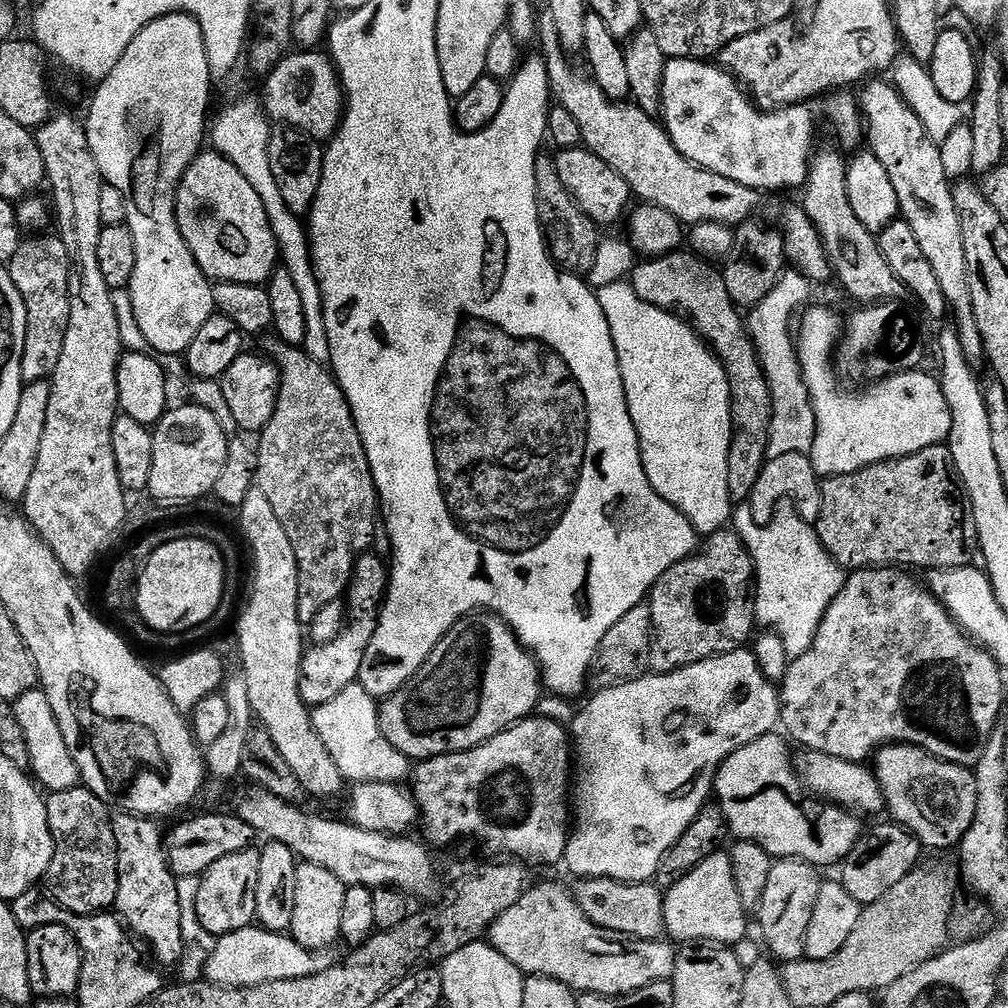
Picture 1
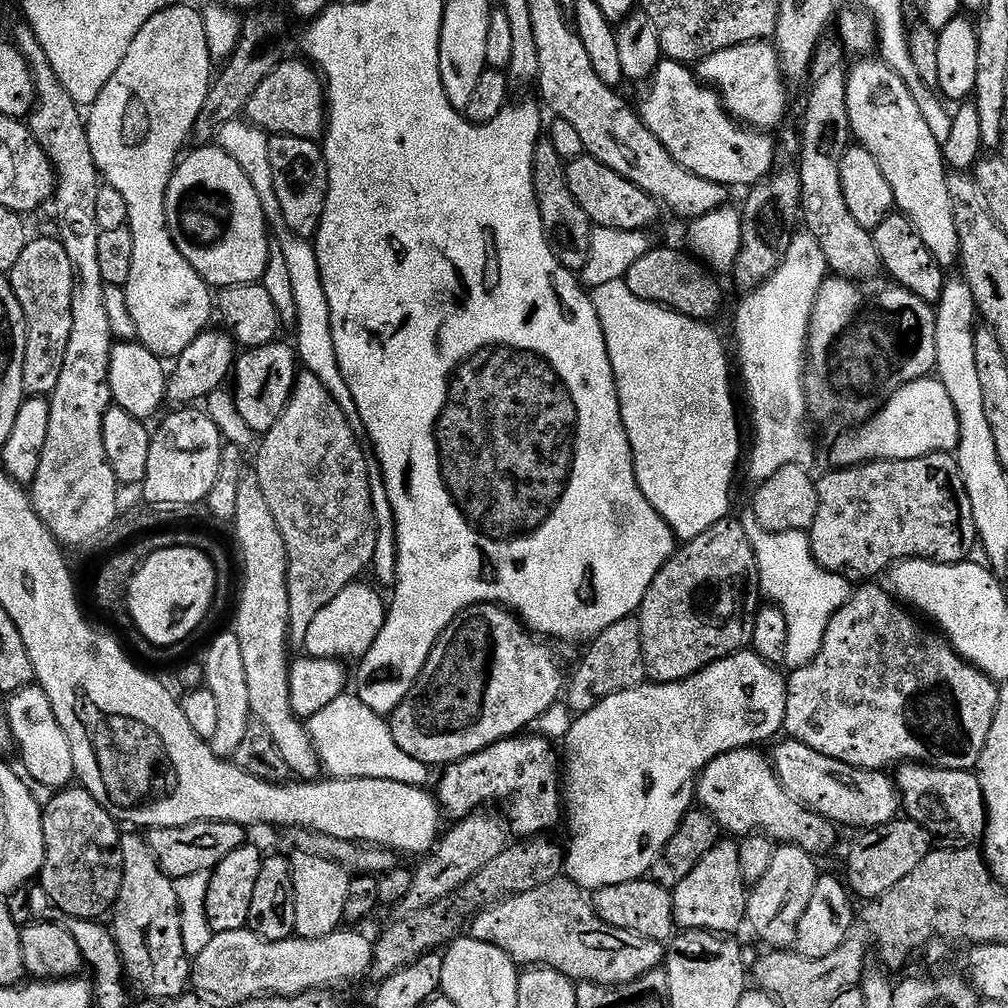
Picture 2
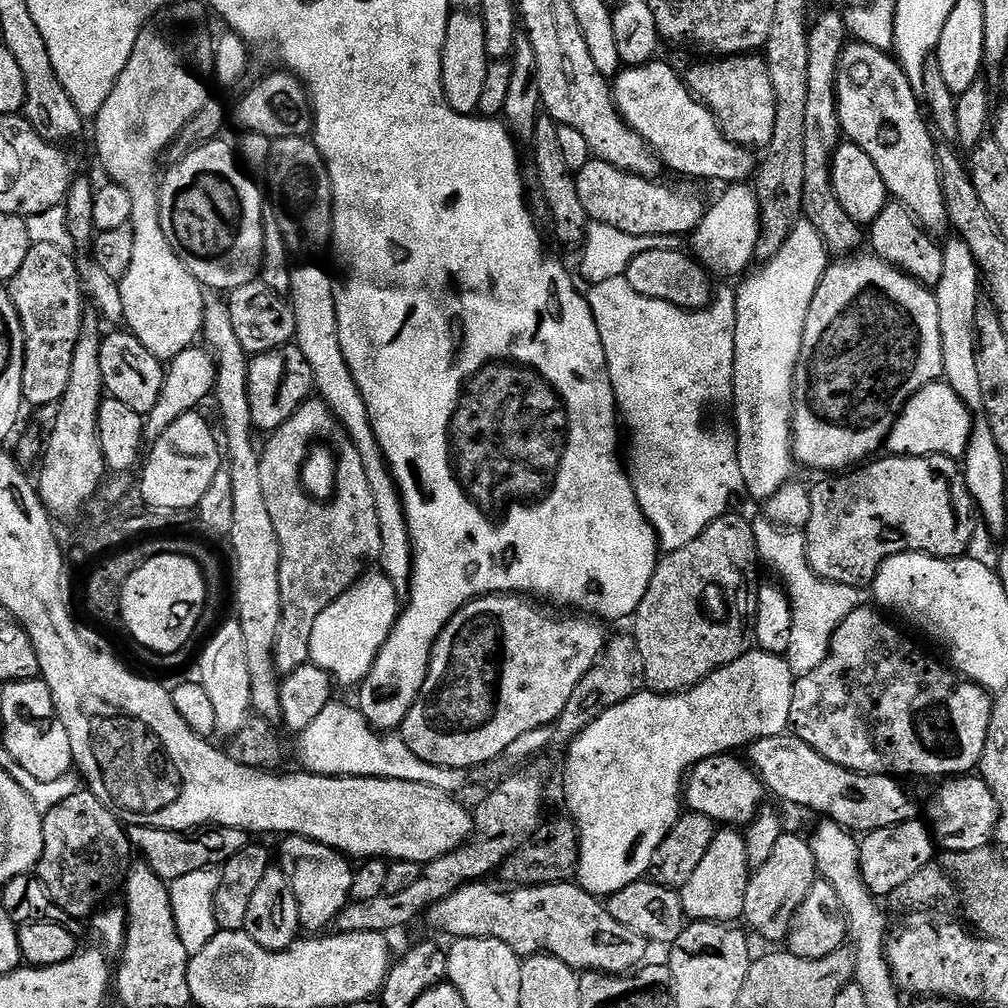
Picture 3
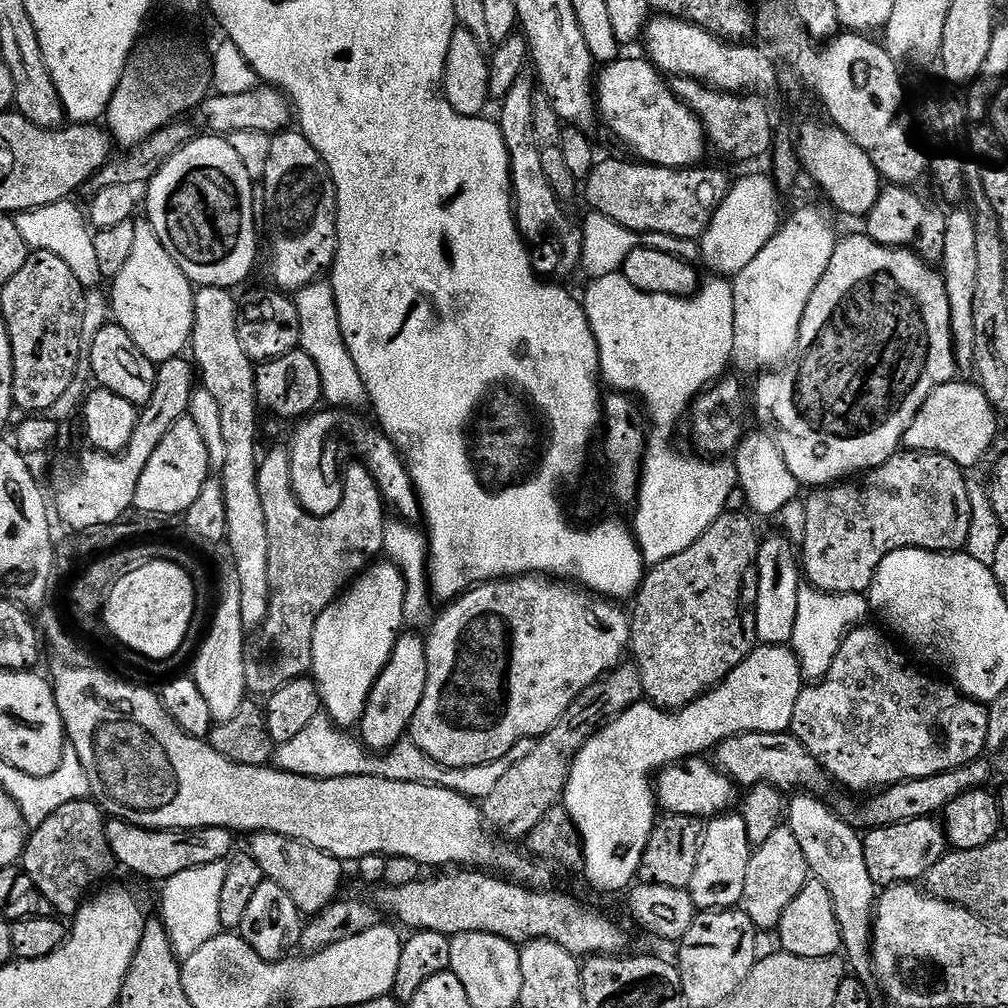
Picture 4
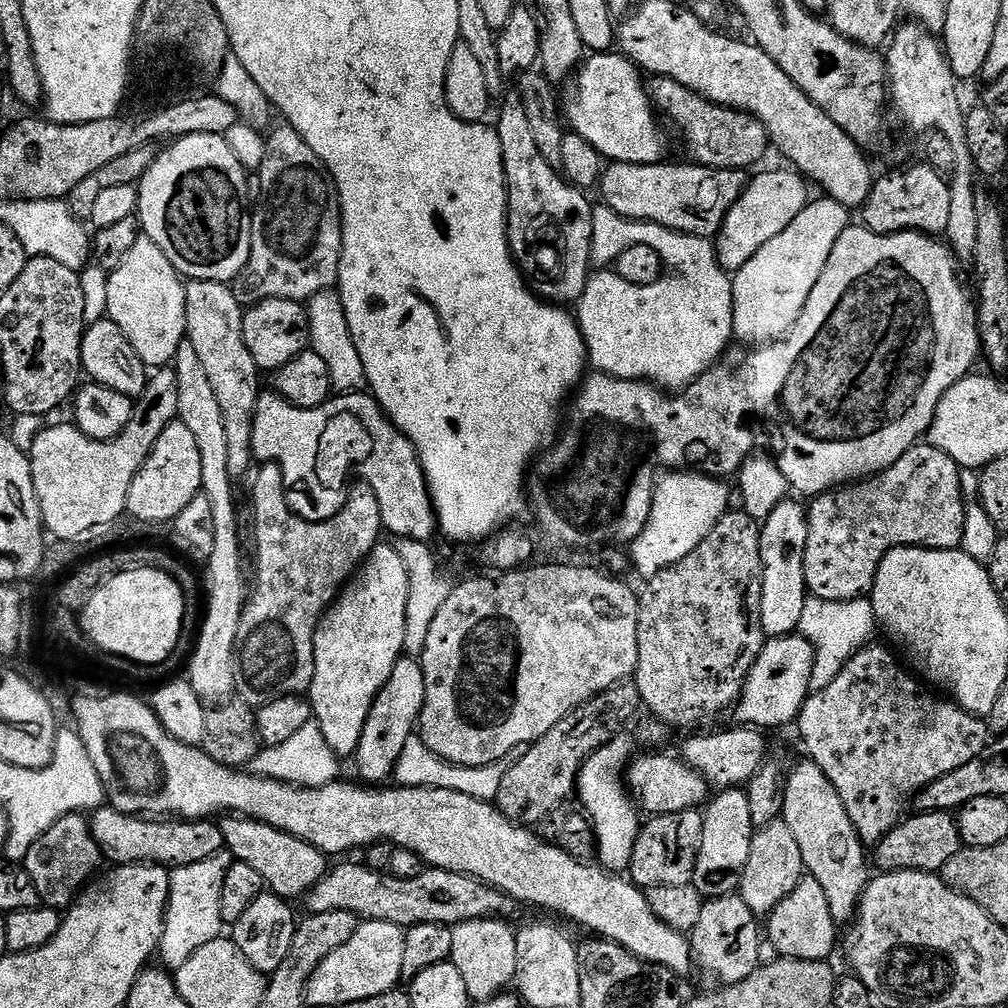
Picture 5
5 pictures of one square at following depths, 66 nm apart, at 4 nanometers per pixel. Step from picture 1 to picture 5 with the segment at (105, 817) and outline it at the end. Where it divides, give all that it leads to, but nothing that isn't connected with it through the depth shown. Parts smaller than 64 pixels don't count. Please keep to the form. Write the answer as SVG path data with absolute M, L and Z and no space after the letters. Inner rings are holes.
M69 814L54 822L54 826L50 826L50 830L46 830L46 834L38 838L34 846L30 846L22 863L41 901L49 908L67 910L85 885L97 875L96 867L102 864L102 857L98 842L94 842L91 823L83 815Z

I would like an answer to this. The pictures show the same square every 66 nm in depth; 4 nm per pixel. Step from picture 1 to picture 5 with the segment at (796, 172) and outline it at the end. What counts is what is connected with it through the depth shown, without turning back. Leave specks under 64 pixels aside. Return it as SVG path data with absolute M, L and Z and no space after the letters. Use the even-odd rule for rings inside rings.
M592 54L581 63L578 69L576 80L576 93L572 96L572 124L570 120L570 128L575 135L586 138L586 142L590 142L590 146L594 146L594 150L598 150L605 161L615 162L618 164L659 164L665 159L664 156L664 132L656 125L658 121L658 112L652 103L652 97L649 96L646 87L645 77L642 75L641 69L637 68L627 56L623 54Z

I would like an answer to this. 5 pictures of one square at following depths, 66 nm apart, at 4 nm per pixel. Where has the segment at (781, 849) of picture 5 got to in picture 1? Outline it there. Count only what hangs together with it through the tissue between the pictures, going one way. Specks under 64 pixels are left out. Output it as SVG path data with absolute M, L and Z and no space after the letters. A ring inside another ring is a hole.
M776 860L773 863L770 879L766 881L766 890L758 905L758 913L760 912L760 936L777 961L792 964L795 960L805 959L806 930L810 927L810 917L814 914L814 902L818 902L821 883L821 869L804 860Z

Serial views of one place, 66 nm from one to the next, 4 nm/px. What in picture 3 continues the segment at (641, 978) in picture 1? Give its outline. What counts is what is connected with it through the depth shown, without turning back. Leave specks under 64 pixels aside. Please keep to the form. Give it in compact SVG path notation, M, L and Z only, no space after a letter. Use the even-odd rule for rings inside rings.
M492 882L463 884L454 894L432 905L426 919L438 931L448 931L456 940L490 938L506 942L518 957L553 956L566 962L577 974L606 972L619 976L641 967L649 959L649 941L622 926L579 883L516 886L504 890L508 892L499 892L488 883Z

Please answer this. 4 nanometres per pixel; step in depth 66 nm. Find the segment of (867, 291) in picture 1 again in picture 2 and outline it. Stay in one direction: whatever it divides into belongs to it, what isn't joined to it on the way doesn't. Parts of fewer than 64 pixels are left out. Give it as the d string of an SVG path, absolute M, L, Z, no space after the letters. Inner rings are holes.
M824 38L816 48L812 56L810 69L810 81L812 89L808 92L808 105L804 108L804 125L798 128L799 151L798 169L801 178L800 215L806 231L816 239L818 246L822 246L822 254L826 254L826 262L829 269L837 277L857 282L869 282L876 275L881 275L882 265L878 258L878 246L874 246L874 238L871 231L864 228L850 214L850 206L846 206L846 194L842 194L842 158L848 153L850 141L853 139L850 118L846 110L846 71L845 57L842 48L835 39Z

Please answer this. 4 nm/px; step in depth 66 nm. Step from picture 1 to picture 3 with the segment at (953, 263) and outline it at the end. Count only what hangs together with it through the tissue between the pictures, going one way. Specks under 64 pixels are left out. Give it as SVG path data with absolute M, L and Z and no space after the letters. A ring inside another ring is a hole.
M849 43L840 55L840 65L836 71L836 101L841 133L851 143L866 150L866 155L870 157L870 162L874 162L878 174L882 174L882 182L886 182L889 197L895 203L909 208L927 232L940 234L943 228L947 229L948 211L942 194L940 167L936 161L938 144L932 141L934 132L922 111L922 101L914 96L910 82L907 81L907 74L897 61L888 52L875 49L874 46Z

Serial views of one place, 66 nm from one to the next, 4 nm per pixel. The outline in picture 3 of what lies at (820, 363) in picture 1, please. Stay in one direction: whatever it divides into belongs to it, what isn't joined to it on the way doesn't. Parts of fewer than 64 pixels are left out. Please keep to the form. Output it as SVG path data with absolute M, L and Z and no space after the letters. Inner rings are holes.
M928 384L904 403L896 425L887 438L886 448L893 456L963 457L971 437L974 416L949 384Z

